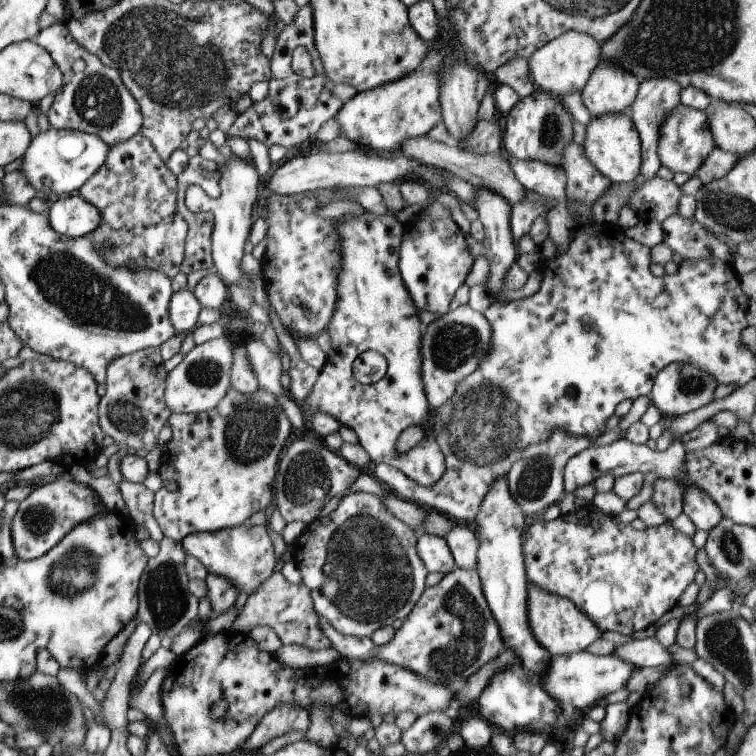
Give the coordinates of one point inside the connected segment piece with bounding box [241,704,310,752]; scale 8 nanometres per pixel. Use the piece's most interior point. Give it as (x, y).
(286, 718)

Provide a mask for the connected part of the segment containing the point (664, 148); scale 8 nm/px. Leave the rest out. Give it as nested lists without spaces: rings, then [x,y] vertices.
[[[678,104],[674,108],[674,112],[661,125],[657,147],[660,162],[673,173],[686,173],[691,176],[696,174],[696,170],[704,164],[704,160],[716,147],[714,136],[710,132],[707,113],[688,108],[684,104]]]

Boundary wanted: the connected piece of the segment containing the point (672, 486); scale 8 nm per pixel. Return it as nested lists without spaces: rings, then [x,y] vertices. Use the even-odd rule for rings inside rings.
[[[657,479],[654,482],[652,502],[664,516],[667,516],[669,521],[674,520],[683,512],[684,490],[682,490],[682,484],[678,484],[674,480]]]

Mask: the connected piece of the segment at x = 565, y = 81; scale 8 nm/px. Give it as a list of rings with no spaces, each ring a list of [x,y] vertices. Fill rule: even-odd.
[[[568,30],[547,42],[530,56],[528,66],[530,66],[531,80],[538,91],[548,93],[562,101],[563,96],[582,92],[592,70],[598,66],[601,56],[601,44],[592,36]]]

